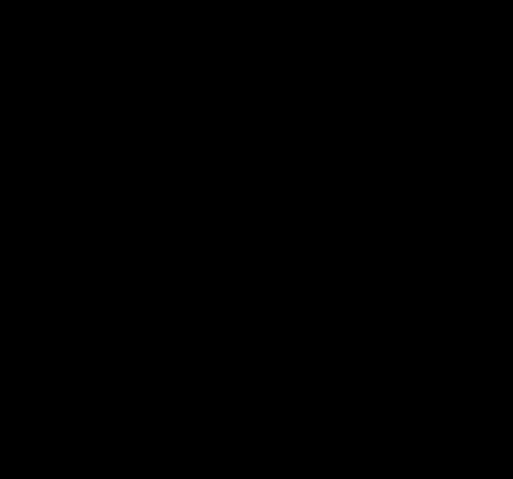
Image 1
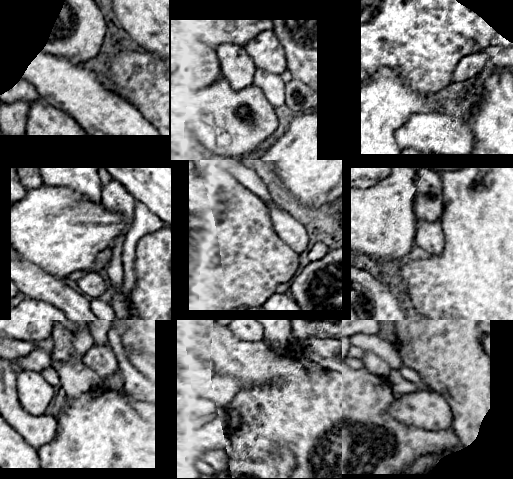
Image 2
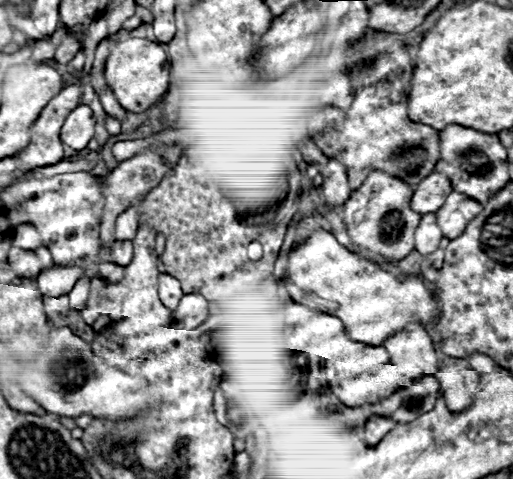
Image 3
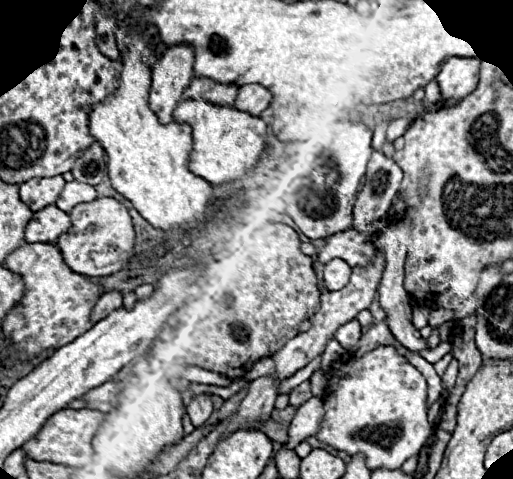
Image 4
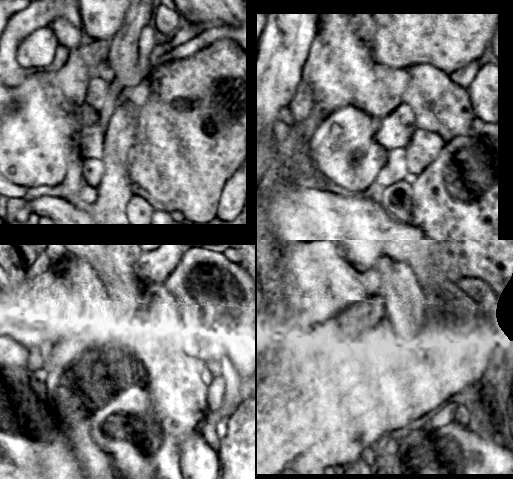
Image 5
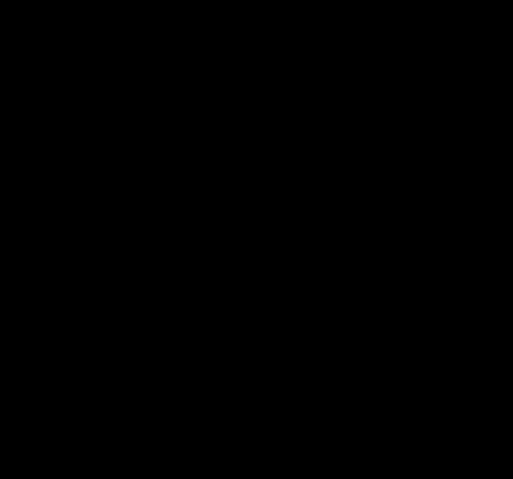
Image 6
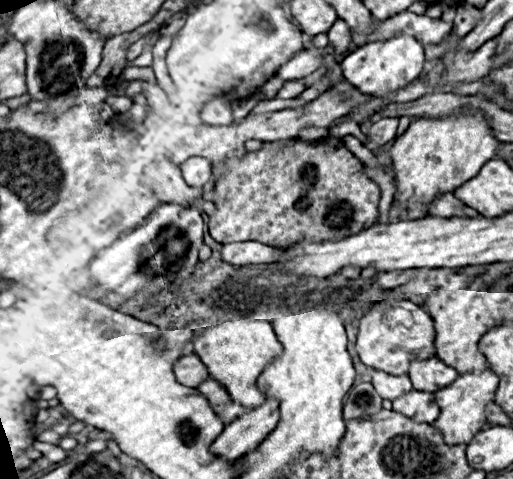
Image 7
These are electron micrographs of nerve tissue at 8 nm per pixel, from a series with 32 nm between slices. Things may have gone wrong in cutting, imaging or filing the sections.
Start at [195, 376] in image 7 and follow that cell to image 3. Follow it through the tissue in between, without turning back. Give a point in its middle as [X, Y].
[377, 427]

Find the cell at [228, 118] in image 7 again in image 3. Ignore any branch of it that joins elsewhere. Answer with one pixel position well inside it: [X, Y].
[122, 253]

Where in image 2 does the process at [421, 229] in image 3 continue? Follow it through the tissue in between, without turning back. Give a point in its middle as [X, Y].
[273, 85]

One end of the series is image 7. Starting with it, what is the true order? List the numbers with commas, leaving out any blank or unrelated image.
7, 4, 5, 2, 3

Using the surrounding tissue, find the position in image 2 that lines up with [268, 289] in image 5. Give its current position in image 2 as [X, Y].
[363, 264]

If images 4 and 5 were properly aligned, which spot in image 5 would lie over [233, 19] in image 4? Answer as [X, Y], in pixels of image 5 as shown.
[420, 385]

